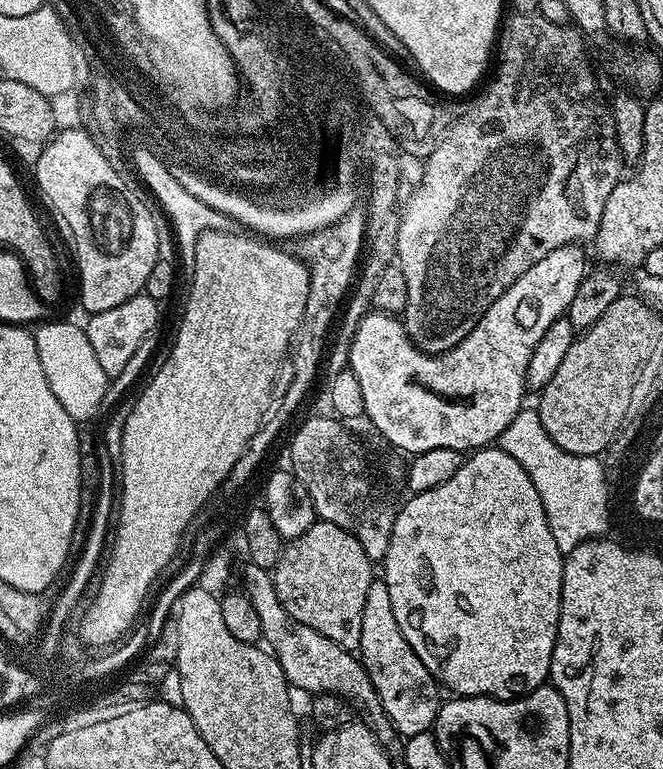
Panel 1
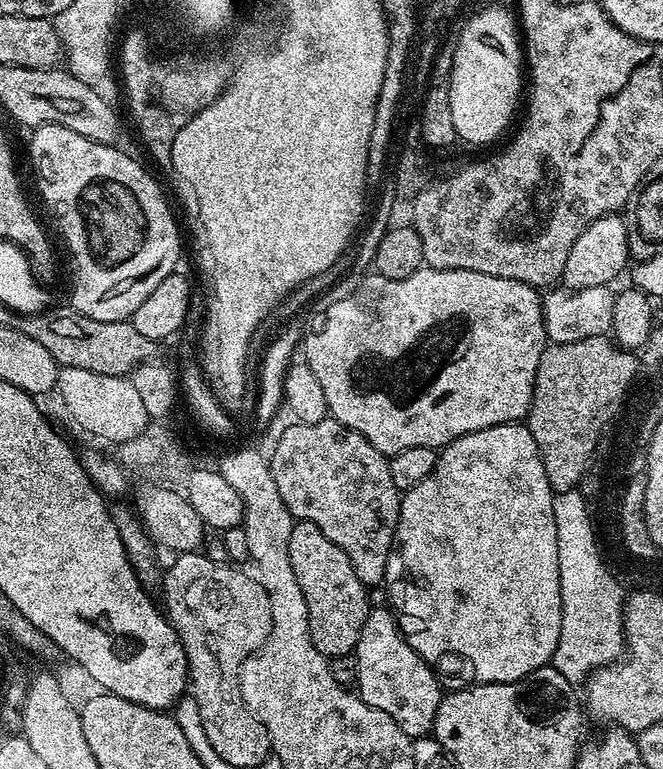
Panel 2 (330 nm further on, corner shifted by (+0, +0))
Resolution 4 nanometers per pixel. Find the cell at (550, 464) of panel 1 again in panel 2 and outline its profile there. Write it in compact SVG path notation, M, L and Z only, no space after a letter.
M579 490L558 492L553 495L552 501L554 502L554 526L558 530L558 574L560 575L560 589L562 590L562 634L558 638L558 646L554 650L550 664L551 667L558 670L558 674L562 674L562 678L566 678L574 686L580 686L599 668L617 663L625 655L624 618L626 615L626 602L620 598L620 592L615 590L615 584L611 583L608 572L604 572L604 568L600 568L600 560L596 560L596 548L592 548L592 532L588 532L588 521L591 520L591 515L588 513L587 502L584 501L583 494Z

